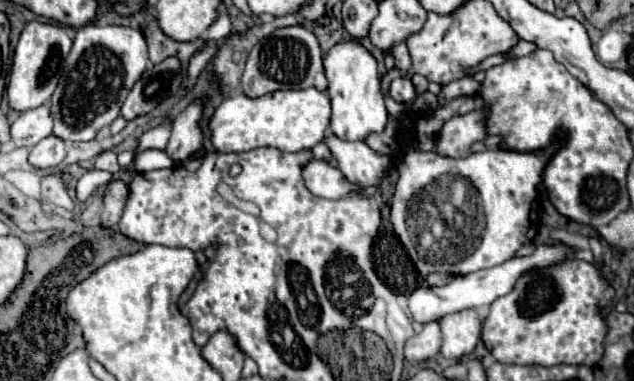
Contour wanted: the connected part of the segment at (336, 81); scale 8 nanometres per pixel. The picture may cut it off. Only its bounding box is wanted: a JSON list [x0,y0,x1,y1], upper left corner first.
[325,40,387,140]

